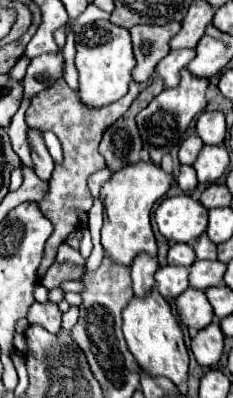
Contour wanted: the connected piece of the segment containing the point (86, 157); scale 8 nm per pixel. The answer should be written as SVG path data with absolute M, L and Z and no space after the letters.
M60 79L52 89L44 89L44 93L38 93L34 99L32 99L32 105L28 107L26 111L26 123L28 127L36 127L40 131L52 131L60 143L62 143L62 151L64 151L64 161L62 163L56 163L54 165L54 173L52 173L52 179L50 179L50 185L48 185L48 193L42 201L38 201L38 207L40 211L52 221L54 225L54 231L50 235L50 239L46 241L46 247L44 247L44 257L42 257L42 263L38 267L38 279L44 277L44 273L48 271L48 267L54 263L54 257L56 257L56 251L58 247L68 239L68 235L78 227L78 213L80 211L88 211L92 207L92 195L88 191L88 177L100 169L106 167L104 163L104 157L98 153L98 143L104 135L104 131L118 119L122 117L124 111L128 111L128 107L132 105L132 101L138 97L140 91L144 91L148 85L152 83L146 81L146 83L134 83L130 85L130 91L116 103L110 103L106 107L100 107L100 109L90 109L90 107L84 107L78 99L78 93L74 89L70 89L66 85L64 79Z

